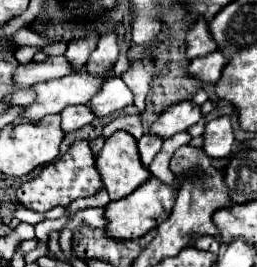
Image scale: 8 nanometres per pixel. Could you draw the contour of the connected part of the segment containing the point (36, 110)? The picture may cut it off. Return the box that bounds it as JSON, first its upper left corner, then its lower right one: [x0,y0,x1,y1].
[21,71,103,121]

